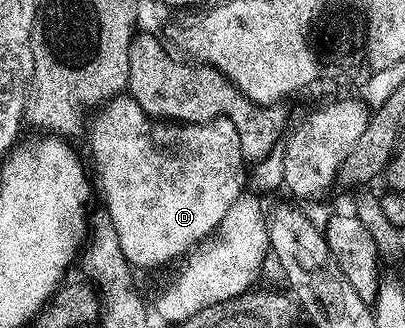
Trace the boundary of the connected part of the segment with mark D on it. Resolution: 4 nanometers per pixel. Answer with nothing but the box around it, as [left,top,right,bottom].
[85,95,249,270]

